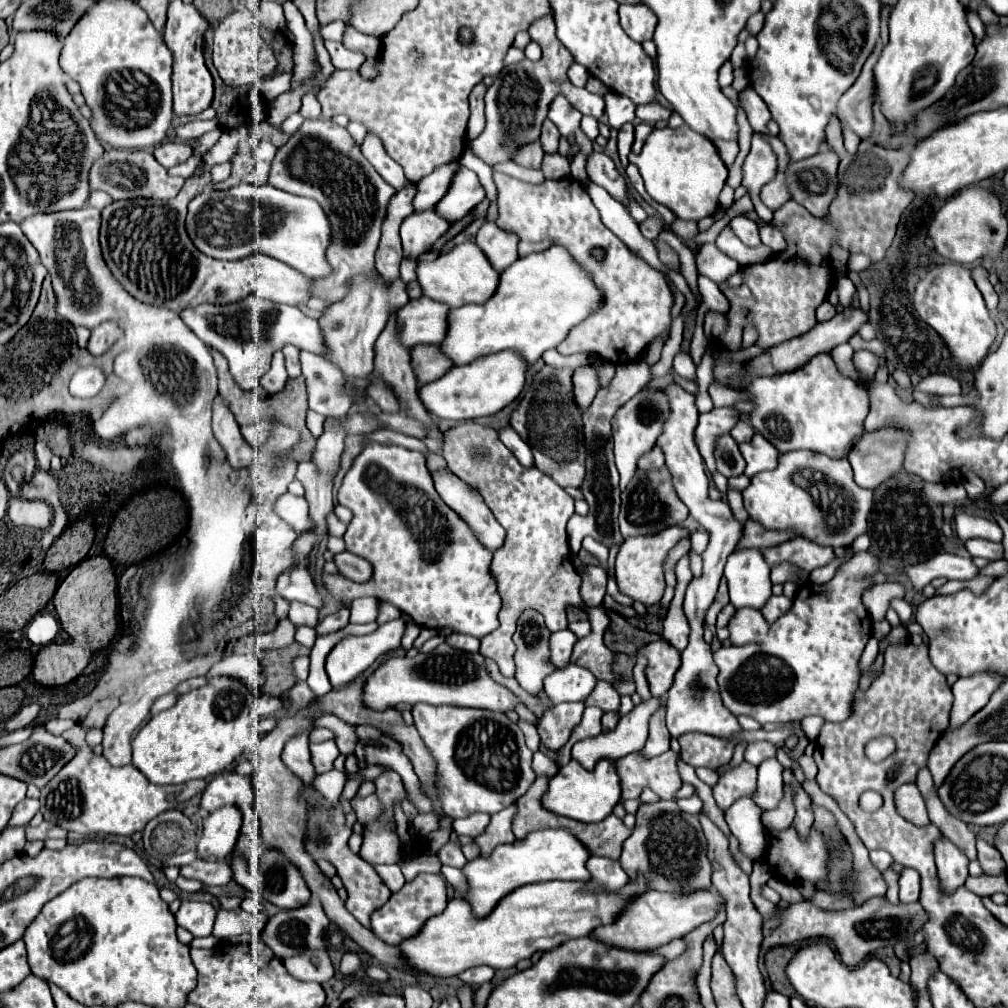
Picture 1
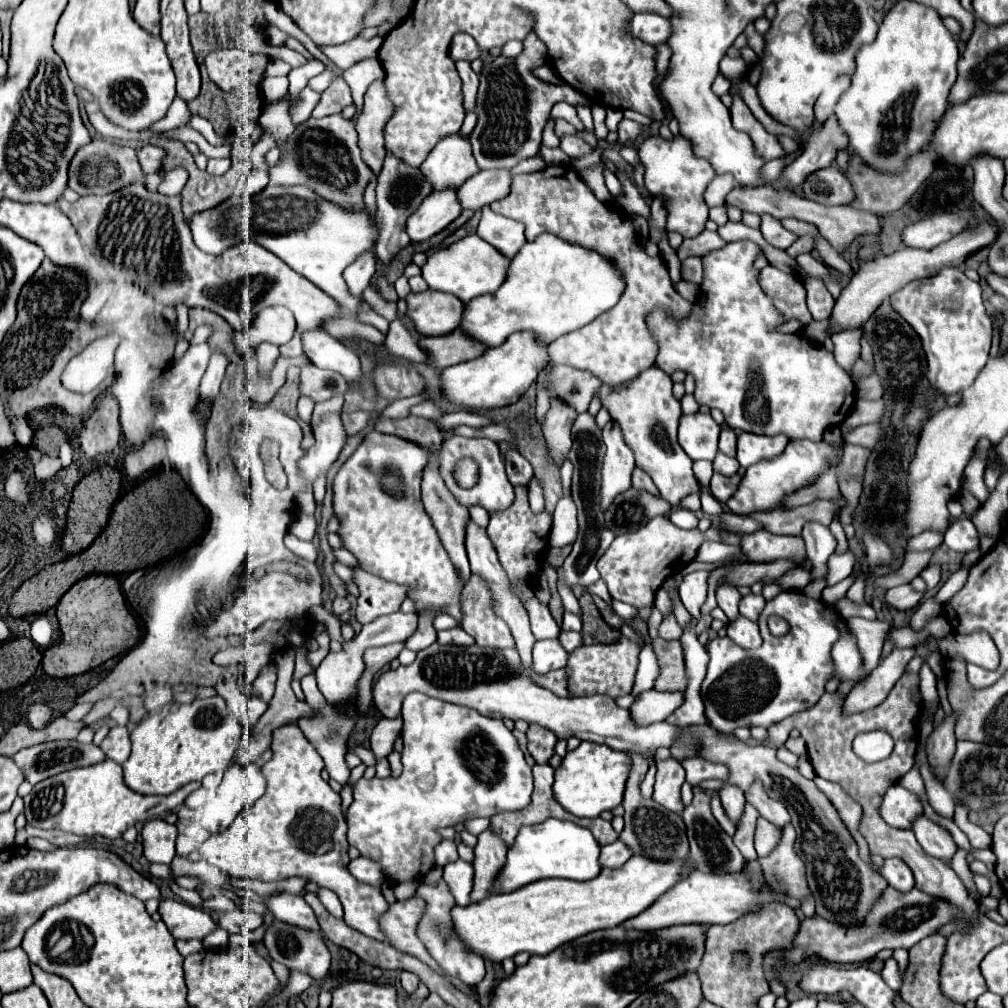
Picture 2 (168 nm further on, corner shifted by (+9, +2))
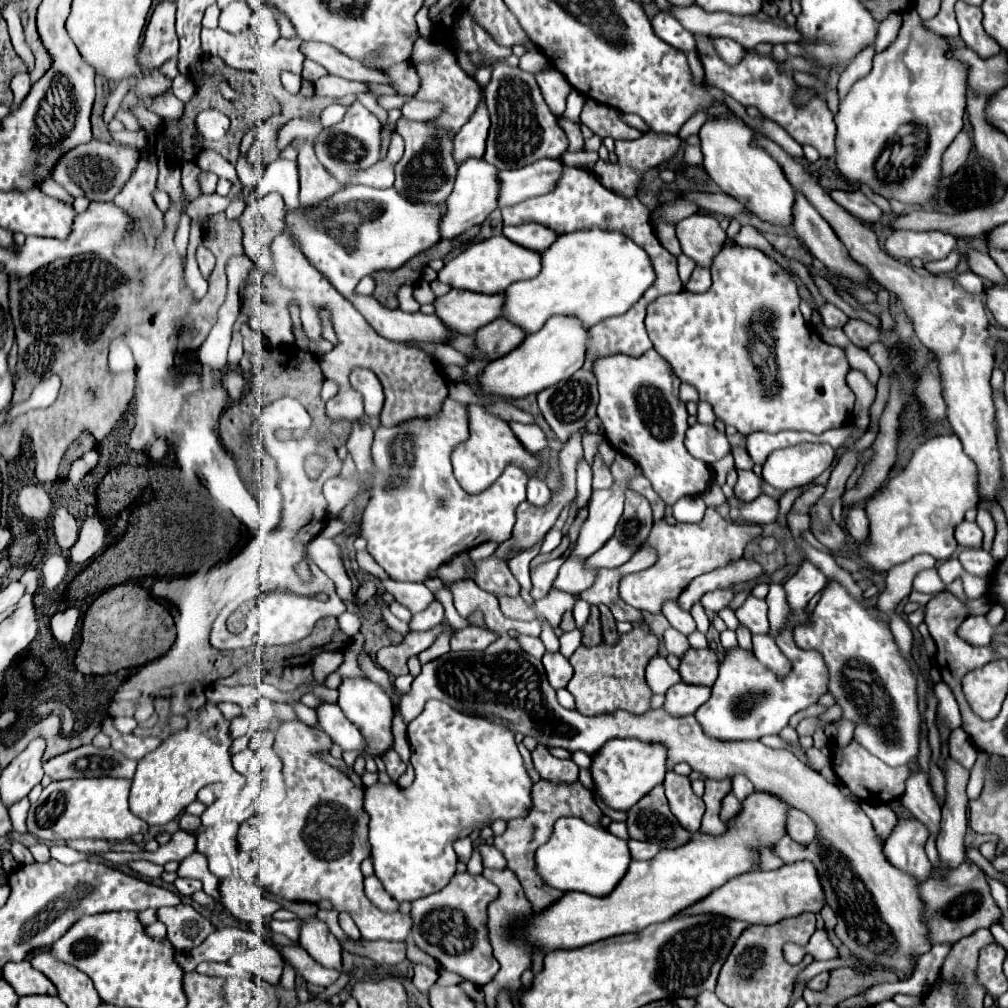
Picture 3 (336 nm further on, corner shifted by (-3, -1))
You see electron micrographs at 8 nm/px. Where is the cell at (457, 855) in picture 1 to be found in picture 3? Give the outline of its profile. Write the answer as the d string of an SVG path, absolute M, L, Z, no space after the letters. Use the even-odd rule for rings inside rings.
M462 838L462 840L458 840L458 842L454 844L454 850L456 850L456 856L458 856L458 860L466 864L466 862L470 860L470 856L472 856L472 850L474 850L474 846L472 846L470 838Z

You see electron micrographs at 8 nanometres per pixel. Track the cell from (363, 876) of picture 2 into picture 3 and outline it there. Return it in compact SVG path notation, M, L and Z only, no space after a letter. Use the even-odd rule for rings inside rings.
M368 876L368 878L364 880L364 886L366 886L366 896L368 896L380 910L388 910L388 912L398 910L398 902L396 902L392 896L388 896L388 892L384 890L384 886L380 884L380 880L378 880L376 876Z

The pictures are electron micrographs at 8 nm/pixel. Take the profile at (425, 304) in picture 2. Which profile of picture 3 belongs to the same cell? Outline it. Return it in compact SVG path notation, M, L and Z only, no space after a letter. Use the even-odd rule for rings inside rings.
M450 290L446 296L434 300L436 316L440 316L454 334L474 334L500 316L502 304L504 294L486 296L466 290Z

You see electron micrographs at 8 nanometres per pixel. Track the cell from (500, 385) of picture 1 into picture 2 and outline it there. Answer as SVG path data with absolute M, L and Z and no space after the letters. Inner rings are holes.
M518 331L512 333L502 345L490 347L482 357L444 369L442 391L452 403L470 407L474 411L512 405L526 393L526 389L550 363L552 359L548 355L548 345L538 341L532 331Z

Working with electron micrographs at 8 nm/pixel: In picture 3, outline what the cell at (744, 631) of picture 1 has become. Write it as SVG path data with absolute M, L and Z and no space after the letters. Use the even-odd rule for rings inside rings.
M768 634L752 636L752 642L754 642L754 654L764 666L774 670L778 676L786 676L790 672L790 662L784 658L772 636Z

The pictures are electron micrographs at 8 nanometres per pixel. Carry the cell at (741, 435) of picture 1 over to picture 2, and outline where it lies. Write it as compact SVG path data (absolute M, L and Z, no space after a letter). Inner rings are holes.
M722 429L718 449L728 457L736 457L736 435L732 429Z

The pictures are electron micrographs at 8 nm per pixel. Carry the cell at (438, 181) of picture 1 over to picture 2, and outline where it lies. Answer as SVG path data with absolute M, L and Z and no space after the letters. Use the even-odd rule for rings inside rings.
M462 133L444 137L432 149L420 169L424 169L428 177L432 177L434 189L444 189L444 185L460 187L468 177L480 171L472 157L470 141Z

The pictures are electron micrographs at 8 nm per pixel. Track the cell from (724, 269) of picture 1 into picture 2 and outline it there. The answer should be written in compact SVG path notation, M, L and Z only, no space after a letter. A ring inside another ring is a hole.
M700 257L684 259L684 263L682 263L682 279L684 281L700 283L702 275L704 275L704 269L702 269L702 259Z

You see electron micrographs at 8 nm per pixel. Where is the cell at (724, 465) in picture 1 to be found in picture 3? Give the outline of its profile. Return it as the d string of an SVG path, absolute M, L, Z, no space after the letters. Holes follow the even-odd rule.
M738 470L738 484L734 488L736 496L744 502L752 502L756 496L762 494L760 490L760 478L752 470Z

